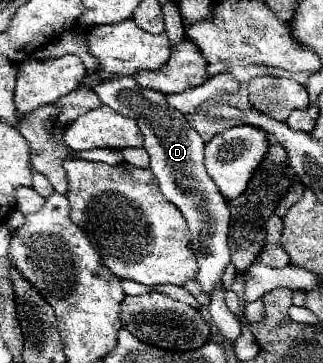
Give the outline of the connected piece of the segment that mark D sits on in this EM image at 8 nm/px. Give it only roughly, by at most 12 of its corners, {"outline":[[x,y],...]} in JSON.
{"outline":[[118,77],[94,87],[140,123],[150,171],[190,227],[204,293],[230,263],[230,209],[204,141],[166,95]]}

